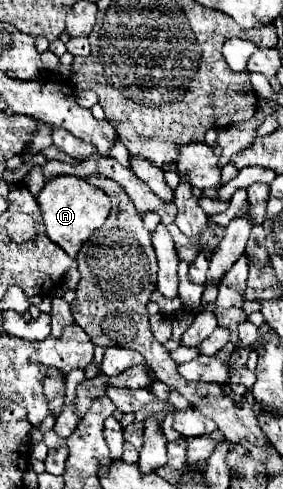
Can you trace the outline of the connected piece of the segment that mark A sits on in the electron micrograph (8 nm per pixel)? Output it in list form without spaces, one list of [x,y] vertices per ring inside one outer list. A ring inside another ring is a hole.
[[[57,176],[45,184],[41,194],[37,196],[37,204],[43,214],[45,234],[57,246],[61,246],[71,258],[76,259],[83,242],[91,238],[91,234],[103,226],[109,216],[109,198],[103,190],[91,186],[87,180],[77,176]]]

